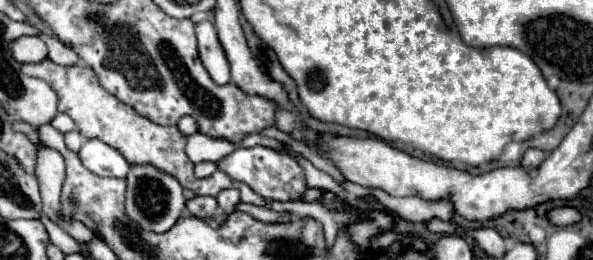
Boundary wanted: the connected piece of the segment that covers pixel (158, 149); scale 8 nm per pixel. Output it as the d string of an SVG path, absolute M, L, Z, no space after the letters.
M46 59L36 65L22 65L20 71L24 71L24 75L28 75L28 77L44 79L56 91L58 111L68 113L74 119L78 131L86 139L100 139L100 141L108 143L110 147L116 147L116 151L120 151L130 165L152 165L152 167L176 177L176 181L184 189L190 189L196 195L216 197L220 191L234 185L226 173L224 173L224 179L218 179L218 173L214 173L214 177L210 177L210 181L198 179L194 175L194 165L186 157L186 151L184 151L186 137L178 131L178 127L176 125L162 127L162 125L152 123L146 117L136 115L136 111L130 105L118 101L114 95L110 95L106 89L100 87L96 73L90 67L80 67L80 65L62 67L62 65L56 65L50 59Z

